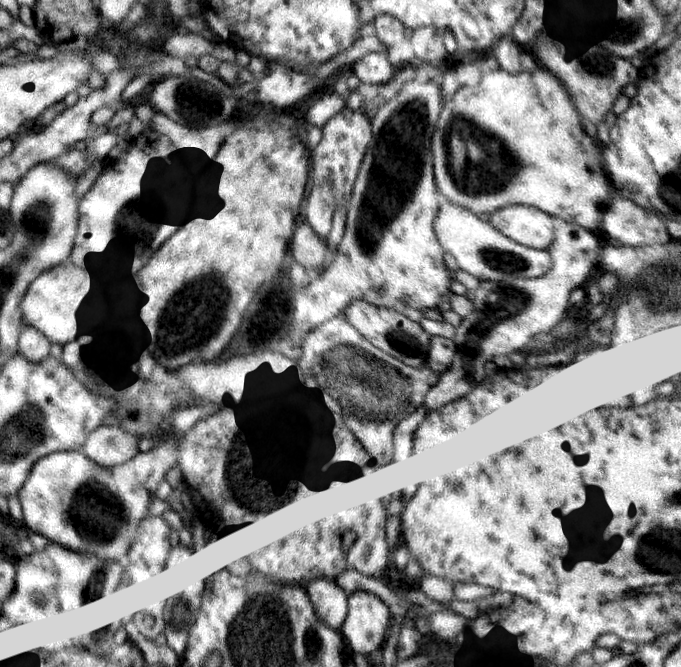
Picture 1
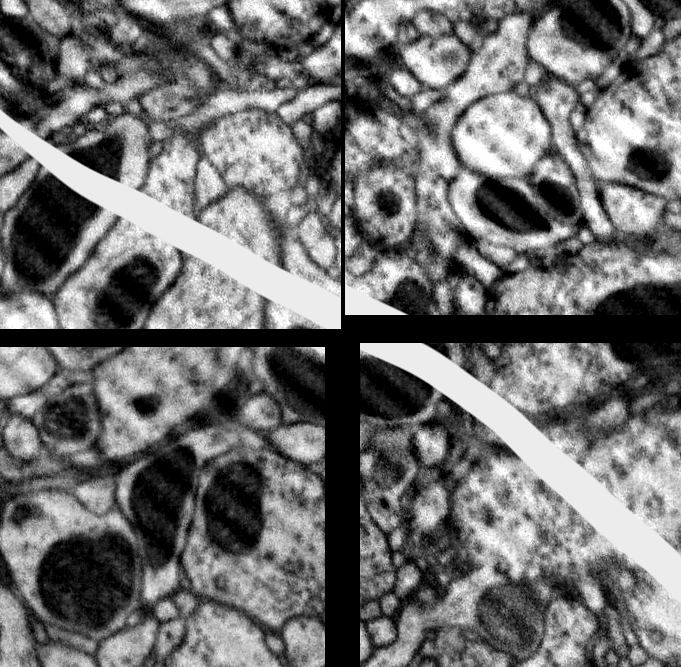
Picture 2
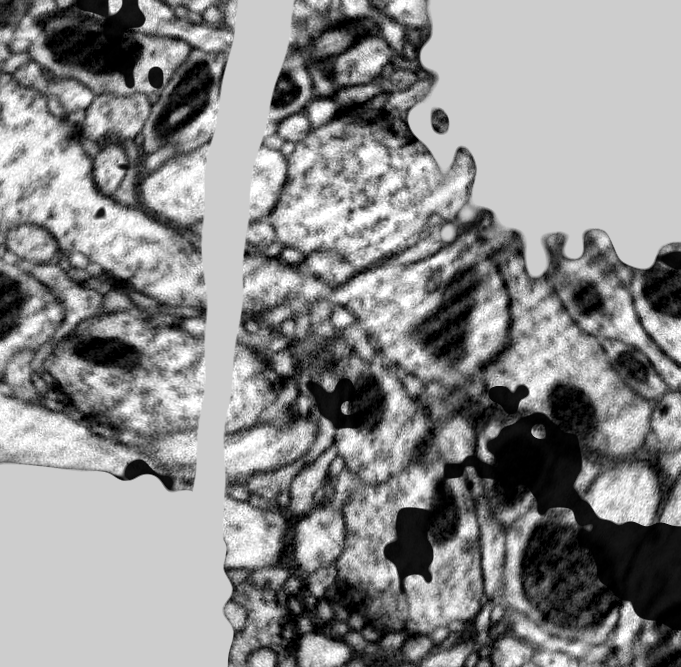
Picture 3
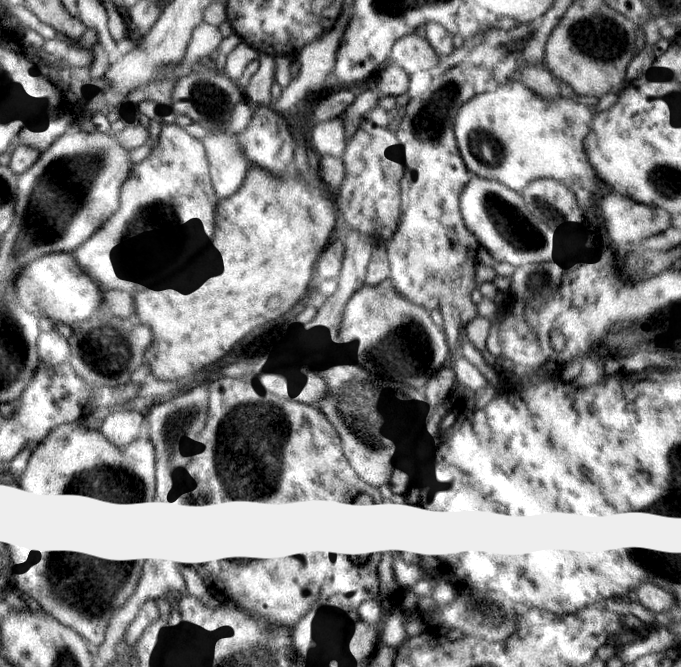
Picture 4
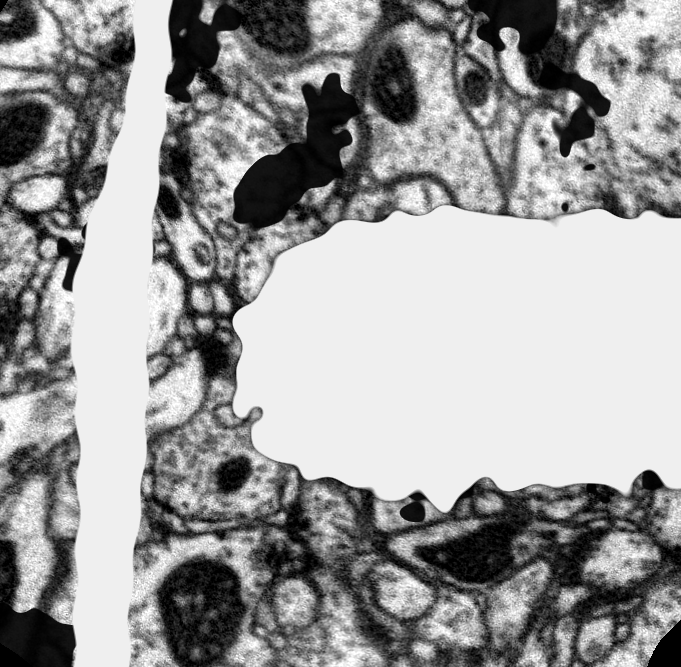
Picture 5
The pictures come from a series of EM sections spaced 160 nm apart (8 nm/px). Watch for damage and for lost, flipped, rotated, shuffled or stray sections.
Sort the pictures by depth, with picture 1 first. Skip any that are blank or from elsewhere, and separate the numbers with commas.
1, 4, 2, 3, 5

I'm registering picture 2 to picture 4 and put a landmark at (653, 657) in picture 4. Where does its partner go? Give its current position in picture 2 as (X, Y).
(655, 665)

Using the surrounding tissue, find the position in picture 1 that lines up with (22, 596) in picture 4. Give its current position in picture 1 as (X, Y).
(46, 560)

